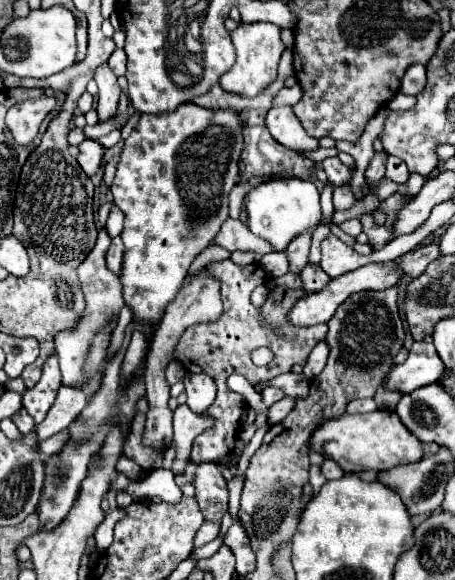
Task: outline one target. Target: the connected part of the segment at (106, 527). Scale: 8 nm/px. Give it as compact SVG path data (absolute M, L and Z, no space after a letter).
M116 507L114 511L105 517L104 522L100 524L97 529L98 549L100 551L106 551L110 547L113 541L113 529L116 521L124 519L124 515L126 515L126 507Z

